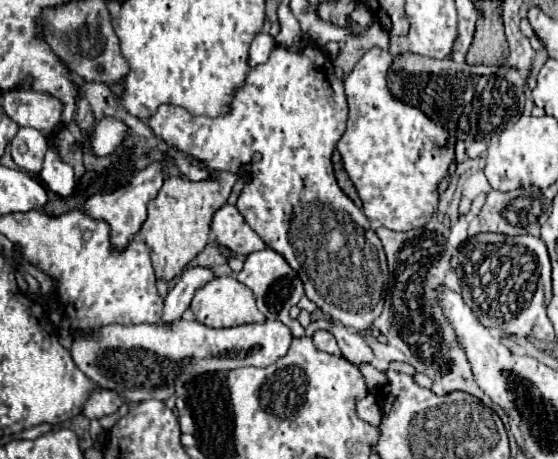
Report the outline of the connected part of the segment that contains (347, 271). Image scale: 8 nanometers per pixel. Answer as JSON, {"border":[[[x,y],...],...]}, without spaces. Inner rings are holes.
{"border":[[[276,46],[268,62],[250,70],[246,84],[234,94],[234,106],[226,116],[194,116],[180,106],[160,106],[148,120],[148,126],[166,144],[202,160],[212,170],[238,172],[242,164],[250,164],[248,172],[252,172],[254,178],[238,200],[238,210],[244,220],[270,248],[280,252],[286,262],[296,268],[304,282],[306,296],[316,302],[322,312],[344,326],[366,332],[382,312],[388,266],[382,244],[376,232],[370,230],[370,220],[340,190],[334,176],[330,158],[336,142],[344,134],[346,118],[348,104],[344,84],[336,78],[328,56],[316,46],[306,46],[300,54],[290,54],[286,48]],[[256,152],[260,160],[252,162],[250,158]]]}

